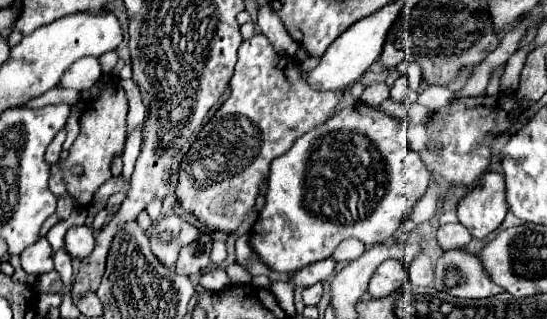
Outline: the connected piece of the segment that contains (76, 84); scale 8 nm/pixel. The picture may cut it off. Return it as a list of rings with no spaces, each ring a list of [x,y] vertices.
[[[83,58],[71,64],[71,68],[61,78],[61,88],[71,88],[77,92],[89,90],[103,76],[97,58]]]

